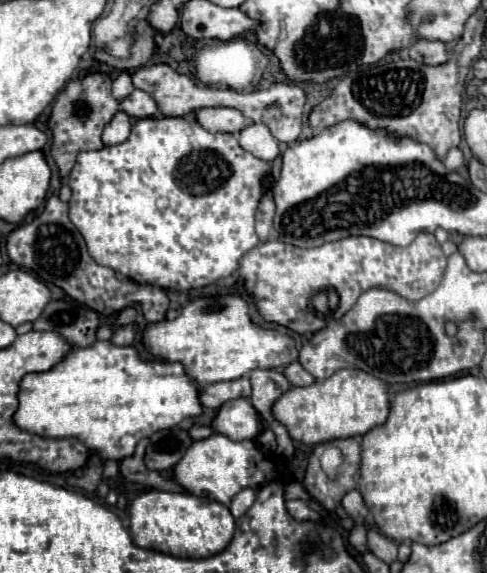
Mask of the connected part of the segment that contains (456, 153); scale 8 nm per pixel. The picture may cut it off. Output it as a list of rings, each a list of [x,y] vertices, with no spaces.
[[[453,147],[447,157],[445,157],[445,167],[449,171],[457,171],[461,165],[465,165],[465,157],[463,157],[463,151],[459,147]]]

